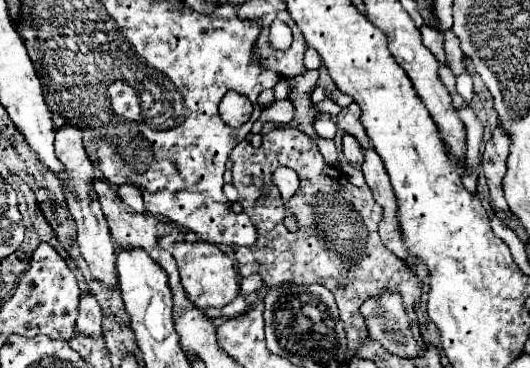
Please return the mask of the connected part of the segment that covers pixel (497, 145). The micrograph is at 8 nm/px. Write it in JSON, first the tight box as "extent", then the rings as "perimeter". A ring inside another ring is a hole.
{"extent":[482,126,510,202],"perimeter":[[[498,126],[494,130],[492,140],[488,140],[482,150],[482,172],[488,180],[492,202],[494,202],[494,192],[502,186],[502,178],[506,172],[504,166],[506,166],[508,146],[510,146],[510,138],[506,138],[506,134],[502,134],[502,128]]]}

